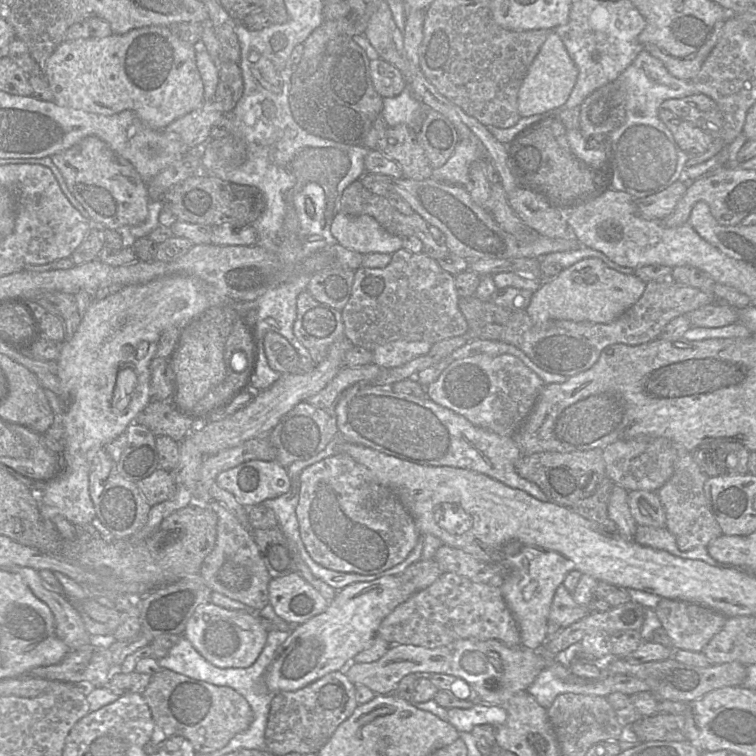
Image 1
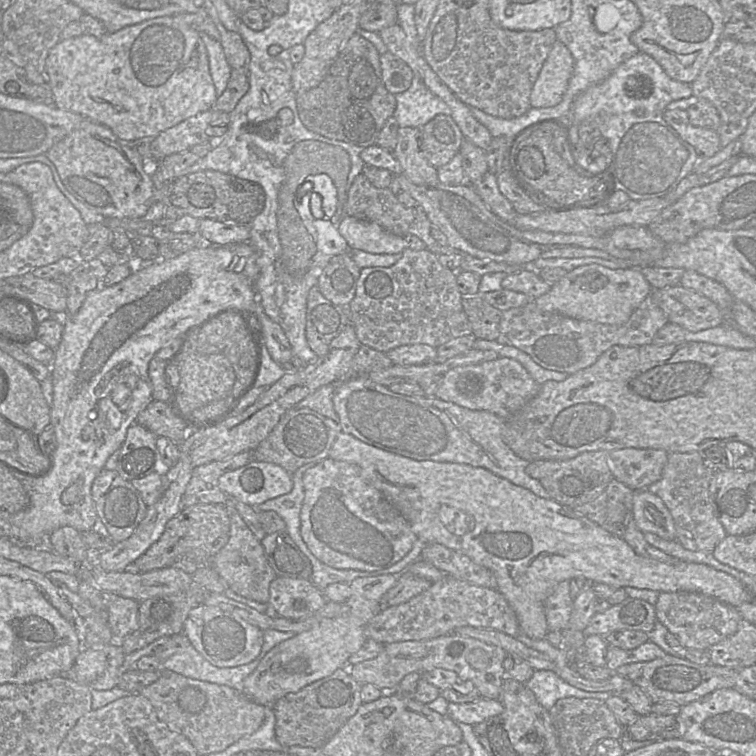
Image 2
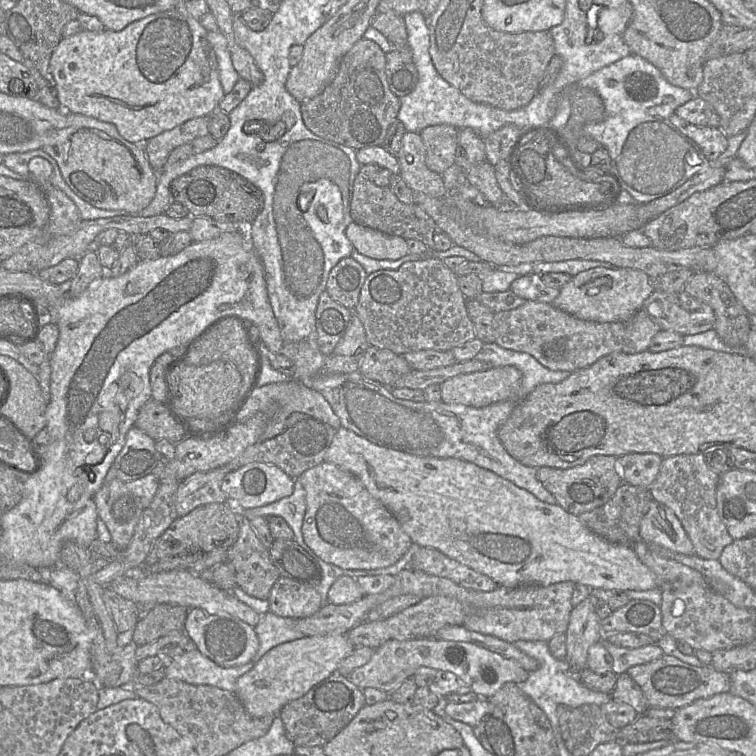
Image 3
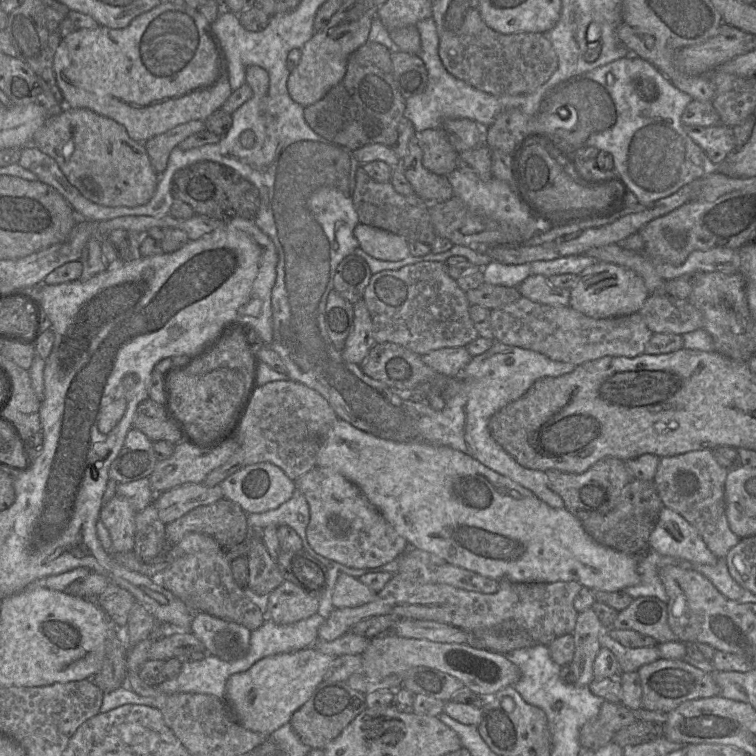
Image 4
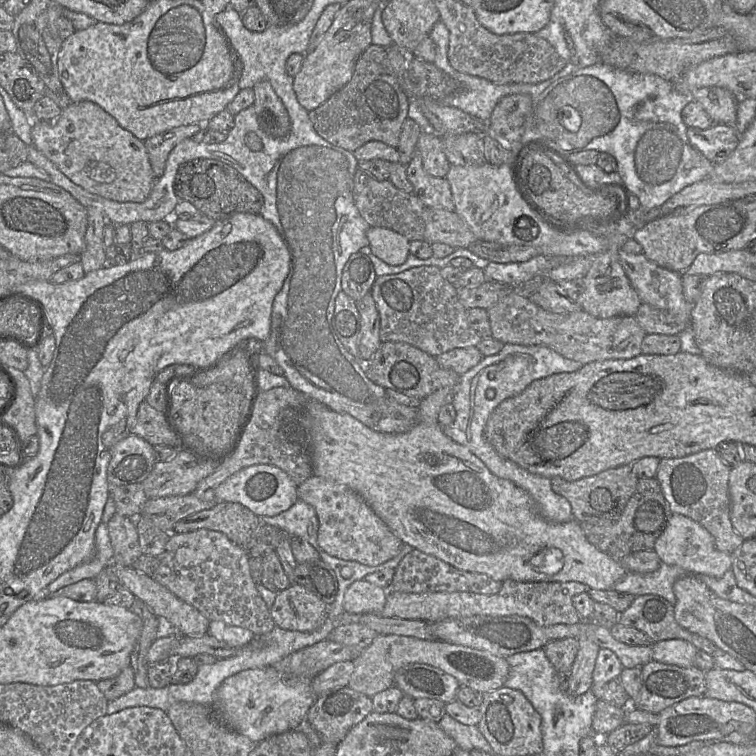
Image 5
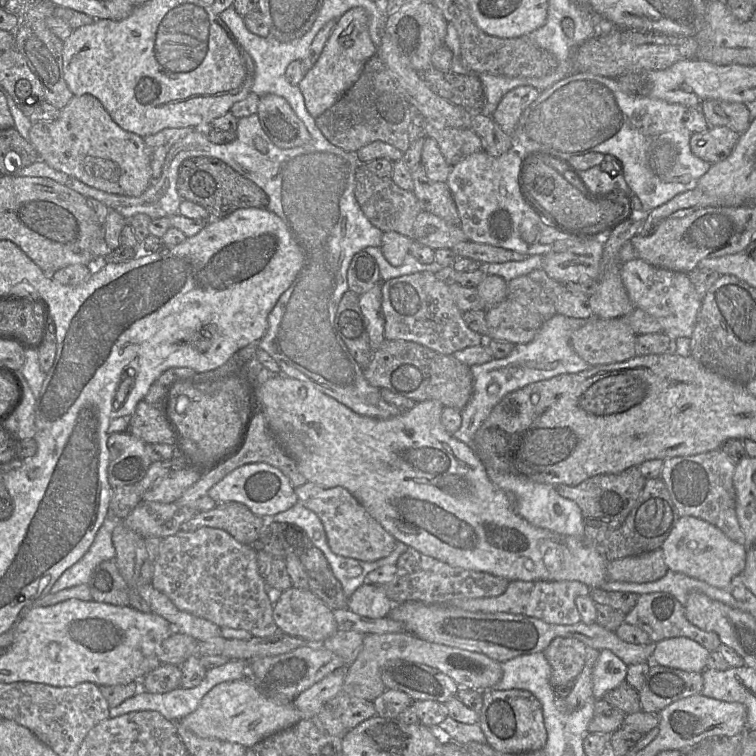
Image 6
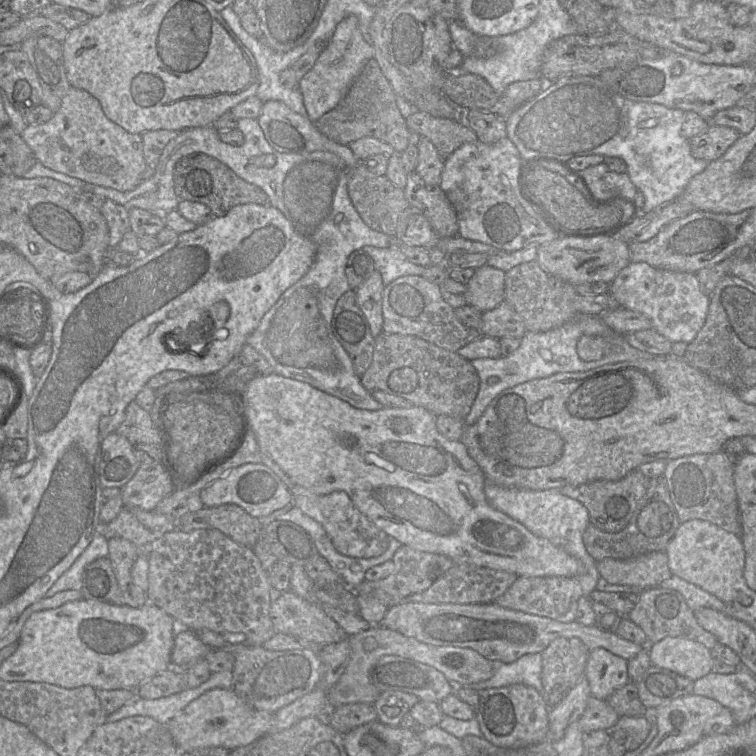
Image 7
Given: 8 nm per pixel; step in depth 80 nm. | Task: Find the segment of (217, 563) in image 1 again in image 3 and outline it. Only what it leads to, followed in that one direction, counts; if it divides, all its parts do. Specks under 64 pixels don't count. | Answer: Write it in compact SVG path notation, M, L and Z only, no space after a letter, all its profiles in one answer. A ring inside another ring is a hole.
M239 510L239 534L227 551L227 561L235 569L237 585L248 595L268 599L280 575L273 565L269 550L261 543L250 520Z

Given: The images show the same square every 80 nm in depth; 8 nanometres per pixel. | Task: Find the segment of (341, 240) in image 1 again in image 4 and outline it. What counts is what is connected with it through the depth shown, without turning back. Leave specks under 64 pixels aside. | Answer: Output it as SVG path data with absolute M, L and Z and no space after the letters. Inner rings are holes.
M361 223L353 234L359 247L378 260L396 262L410 255L408 242L402 236Z

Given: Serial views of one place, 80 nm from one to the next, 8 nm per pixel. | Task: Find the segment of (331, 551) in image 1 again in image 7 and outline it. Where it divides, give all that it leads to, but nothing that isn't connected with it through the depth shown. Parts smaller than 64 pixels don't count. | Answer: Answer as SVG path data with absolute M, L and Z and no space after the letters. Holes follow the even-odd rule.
M294 485L291 492L295 506L323 526L339 553L353 558L373 558L388 548L390 536L369 521L344 491L318 495L303 486Z

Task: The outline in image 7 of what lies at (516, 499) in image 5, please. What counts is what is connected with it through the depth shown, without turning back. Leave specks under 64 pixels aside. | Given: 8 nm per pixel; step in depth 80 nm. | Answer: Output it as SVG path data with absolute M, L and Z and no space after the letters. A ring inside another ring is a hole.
M277 373L257 375L243 389L235 389L240 408L244 412L249 425L256 436L261 451L274 460L289 476L295 485L300 485L318 494L325 495L334 491L344 491L353 501L355 507L376 527L390 537L400 541L412 549L448 556L459 563L487 567L516 574L518 577L538 576L577 576L578 562L561 547L546 538L539 537L529 531L523 524L507 514L492 507L484 492L485 475L461 440L450 440L437 429L437 416L427 409L413 405L411 408L387 408L379 410L358 409L340 398L319 390L312 385L288 378Z

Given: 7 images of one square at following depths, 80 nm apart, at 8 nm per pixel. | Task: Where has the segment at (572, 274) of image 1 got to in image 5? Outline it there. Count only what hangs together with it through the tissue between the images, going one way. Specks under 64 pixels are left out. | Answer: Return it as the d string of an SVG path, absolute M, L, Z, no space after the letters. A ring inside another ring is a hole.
M614 234L606 238L609 239L609 248L593 256L591 268L583 278L585 289L580 293L581 308L588 314L601 319L633 316L642 301L625 273L619 256L623 244L630 238L622 234Z

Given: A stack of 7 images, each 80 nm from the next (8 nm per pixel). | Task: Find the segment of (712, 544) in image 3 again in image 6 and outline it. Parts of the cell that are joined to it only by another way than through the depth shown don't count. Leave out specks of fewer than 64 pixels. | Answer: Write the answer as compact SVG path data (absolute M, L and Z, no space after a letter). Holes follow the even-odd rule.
M720 449L663 460L660 478L664 481L679 517L693 516L719 528L730 540L744 544L744 533L736 516L733 486L734 464Z

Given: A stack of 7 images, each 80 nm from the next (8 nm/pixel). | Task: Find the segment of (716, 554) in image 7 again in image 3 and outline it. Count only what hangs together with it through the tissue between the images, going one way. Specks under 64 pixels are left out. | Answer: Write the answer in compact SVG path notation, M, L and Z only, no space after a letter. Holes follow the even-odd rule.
M651 500L640 522L640 538L685 555L694 555L694 547L681 522L666 505Z

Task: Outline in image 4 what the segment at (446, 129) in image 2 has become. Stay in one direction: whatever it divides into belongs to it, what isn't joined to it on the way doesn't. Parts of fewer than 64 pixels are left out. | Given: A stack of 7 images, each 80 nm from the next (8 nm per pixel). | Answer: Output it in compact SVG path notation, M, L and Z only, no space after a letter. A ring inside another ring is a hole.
M442 128L415 134L423 151L423 165L430 172L447 176L457 168L458 153Z

